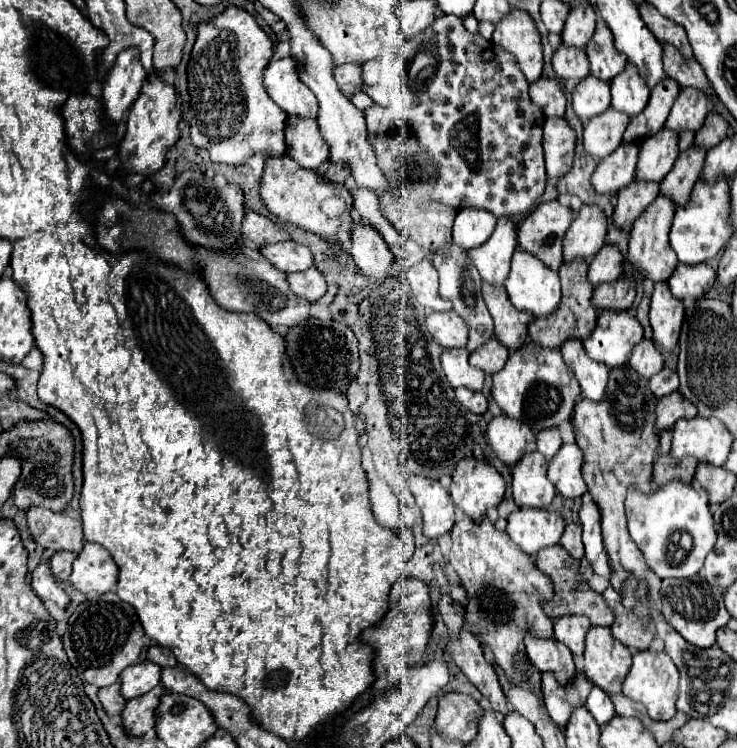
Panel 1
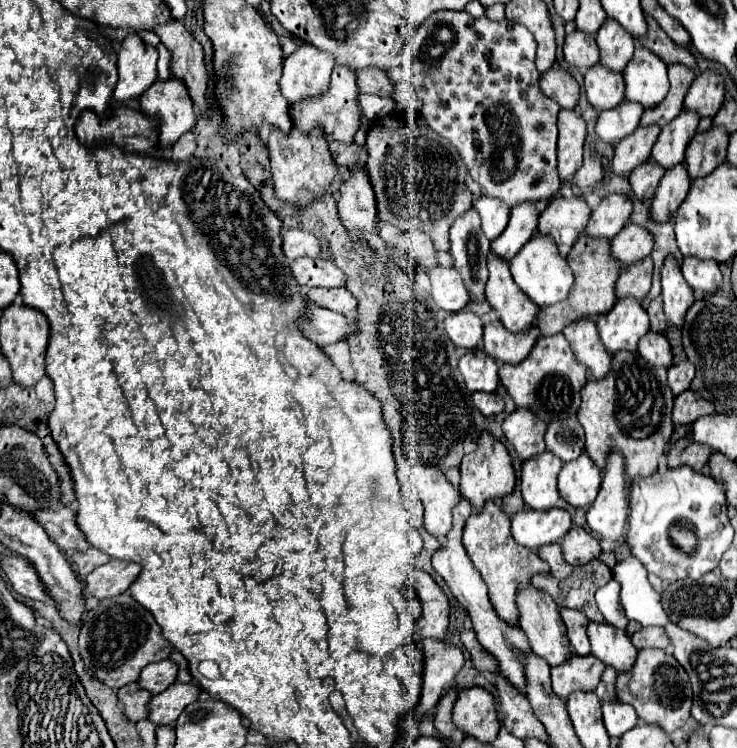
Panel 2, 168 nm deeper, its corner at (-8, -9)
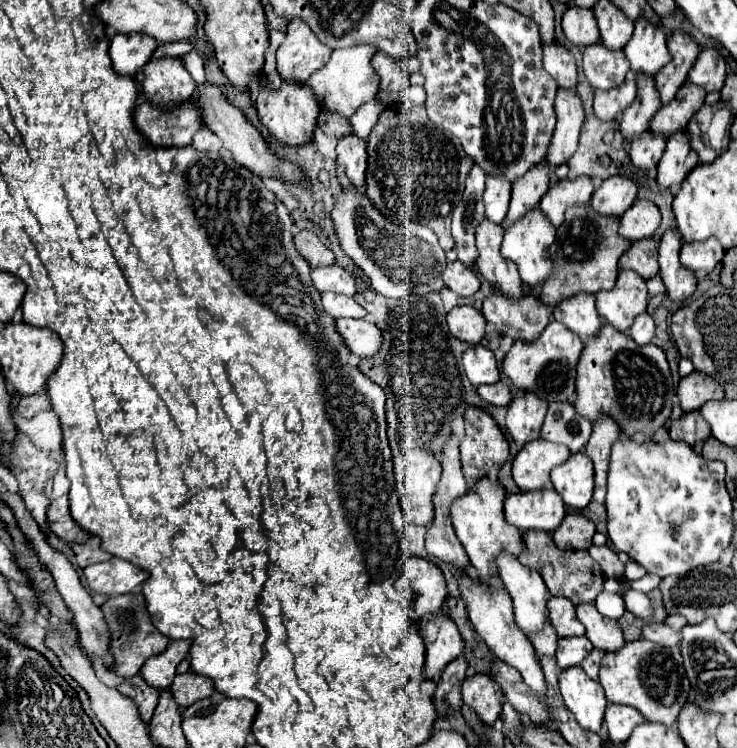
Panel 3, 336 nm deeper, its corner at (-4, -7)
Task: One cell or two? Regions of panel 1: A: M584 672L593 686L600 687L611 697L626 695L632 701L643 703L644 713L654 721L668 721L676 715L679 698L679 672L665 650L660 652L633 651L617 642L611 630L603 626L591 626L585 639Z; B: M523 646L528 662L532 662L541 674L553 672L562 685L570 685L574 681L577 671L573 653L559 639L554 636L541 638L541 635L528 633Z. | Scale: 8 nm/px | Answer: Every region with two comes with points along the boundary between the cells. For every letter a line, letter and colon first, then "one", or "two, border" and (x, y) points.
A: two, border (634, 651), (630, 668), (622, 682), (623, 693)
B: one

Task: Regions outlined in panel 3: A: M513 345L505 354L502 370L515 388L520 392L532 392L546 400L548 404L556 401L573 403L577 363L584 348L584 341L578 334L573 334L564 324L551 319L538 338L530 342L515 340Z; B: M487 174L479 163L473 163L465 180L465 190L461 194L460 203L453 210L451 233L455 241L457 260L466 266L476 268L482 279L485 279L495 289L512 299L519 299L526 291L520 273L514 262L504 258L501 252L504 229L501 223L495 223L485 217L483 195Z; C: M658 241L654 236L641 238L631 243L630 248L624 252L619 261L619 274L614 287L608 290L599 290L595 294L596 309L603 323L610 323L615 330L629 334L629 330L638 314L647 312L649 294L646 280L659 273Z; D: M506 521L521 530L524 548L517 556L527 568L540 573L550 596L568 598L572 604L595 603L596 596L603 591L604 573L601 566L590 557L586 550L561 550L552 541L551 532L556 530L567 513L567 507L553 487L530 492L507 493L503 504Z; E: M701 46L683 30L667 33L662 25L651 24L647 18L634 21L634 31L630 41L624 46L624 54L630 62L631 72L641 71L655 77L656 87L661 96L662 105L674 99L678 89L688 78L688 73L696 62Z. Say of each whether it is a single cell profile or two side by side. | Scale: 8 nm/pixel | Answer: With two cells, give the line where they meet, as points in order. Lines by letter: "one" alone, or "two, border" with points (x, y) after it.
A: one
B: two, border (484, 216), (475, 226), (474, 231), (475, 267)
C: two, border (619, 269), (633, 269), (645, 281)
D: two, border (522, 533), (530, 528), (541, 529), (550, 533)
E: two, border (668, 34), (666, 46), (670, 57), (653, 75)

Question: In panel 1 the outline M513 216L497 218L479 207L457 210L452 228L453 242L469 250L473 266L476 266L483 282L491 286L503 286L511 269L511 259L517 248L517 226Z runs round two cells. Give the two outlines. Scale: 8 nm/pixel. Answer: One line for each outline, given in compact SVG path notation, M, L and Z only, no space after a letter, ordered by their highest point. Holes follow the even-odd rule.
M479 207L457 210L452 228L453 242L465 250L475 250L485 243L496 227L498 218Z
M513 216L498 218L492 236L481 247L469 250L483 282L503 286L511 269L511 259L517 248L517 226Z

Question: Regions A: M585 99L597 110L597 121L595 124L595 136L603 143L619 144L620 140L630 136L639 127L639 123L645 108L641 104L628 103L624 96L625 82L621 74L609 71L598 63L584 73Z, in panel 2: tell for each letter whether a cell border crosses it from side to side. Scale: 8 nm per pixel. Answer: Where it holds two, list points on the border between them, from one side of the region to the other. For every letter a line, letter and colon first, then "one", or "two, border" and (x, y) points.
A: two, border (625, 99), (610, 110), (603, 110), (597, 113)

